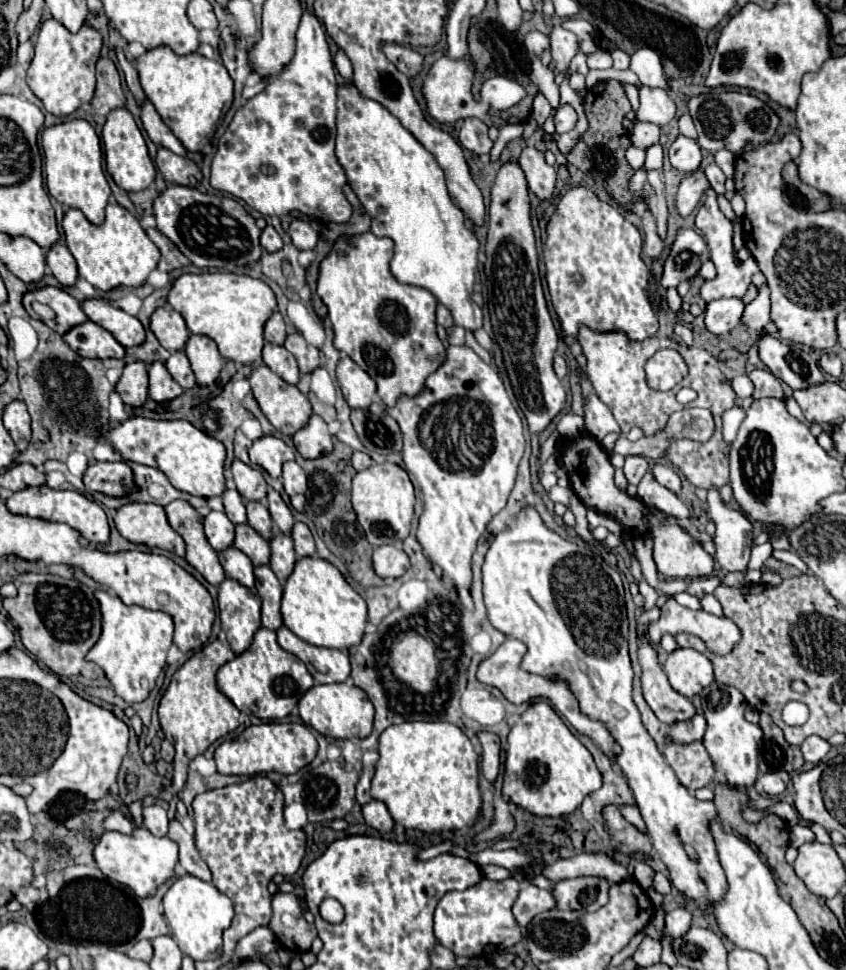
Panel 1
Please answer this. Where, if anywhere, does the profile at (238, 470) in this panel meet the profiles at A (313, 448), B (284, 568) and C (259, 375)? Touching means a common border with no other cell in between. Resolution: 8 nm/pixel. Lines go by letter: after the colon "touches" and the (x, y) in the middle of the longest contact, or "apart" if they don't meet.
A: apart
B: apart
C: apart

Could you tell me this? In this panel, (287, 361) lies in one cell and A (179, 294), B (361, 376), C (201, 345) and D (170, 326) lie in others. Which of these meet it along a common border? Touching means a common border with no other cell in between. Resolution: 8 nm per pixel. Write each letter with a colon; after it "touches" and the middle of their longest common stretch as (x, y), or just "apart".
A: touches (261, 351)
B: apart
C: apart
D: apart

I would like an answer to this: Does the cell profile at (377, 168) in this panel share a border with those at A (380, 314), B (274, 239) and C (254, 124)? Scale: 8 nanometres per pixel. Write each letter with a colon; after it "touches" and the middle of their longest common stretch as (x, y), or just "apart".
A: touches (391, 271)
B: apart
C: touches (335, 137)

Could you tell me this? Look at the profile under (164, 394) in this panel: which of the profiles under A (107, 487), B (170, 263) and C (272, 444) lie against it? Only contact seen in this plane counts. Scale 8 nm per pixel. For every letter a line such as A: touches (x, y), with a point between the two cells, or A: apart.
A: apart
B: apart
C: apart

